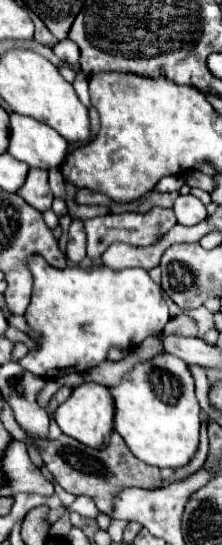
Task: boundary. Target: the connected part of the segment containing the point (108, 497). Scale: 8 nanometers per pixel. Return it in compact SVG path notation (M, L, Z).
M115 431L111 435L111 443L103 451L91 449L91 447L79 443L77 439L71 439L69 435L61 435L57 441L33 437L33 441L41 449L41 457L43 457L47 469L57 479L57 483L73 495L89 495L95 501L97 509L107 515L111 515L111 503L113 503L115 495L119 495L119 491L123 491L127 487L155 489L157 485L163 483L159 467L151 467L151 465L135 459L135 455L131 455L131 451L127 451L127 445L123 443L123 439L119 439L119 433L115 433Z

